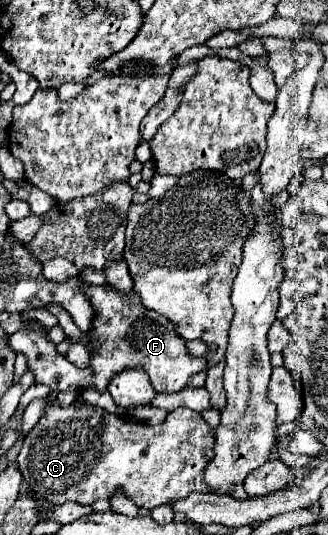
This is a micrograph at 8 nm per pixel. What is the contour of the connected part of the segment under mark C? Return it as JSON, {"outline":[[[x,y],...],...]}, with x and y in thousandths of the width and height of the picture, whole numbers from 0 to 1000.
{"outline":[[[162,750],[143,753],[125,783],[113,787],[113,794],[88,806],[88,813],[70,821],[70,836],[58,843],[58,854],[52,854],[52,869],[58,869],[58,880],[70,888],[70,895],[82,899],[82,907],[95,910],[101,925],[125,936],[143,936],[143,940],[168,940],[168,944],[192,944],[198,936],[223,936],[223,940],[241,940],[241,944],[284,944],[296,933],[338,933],[363,914],[375,918],[375,925],[387,933],[399,933],[418,948],[442,948],[442,951],[466,951],[479,944],[503,944],[503,940],[527,940],[540,933],[564,933],[576,921],[637,921],[637,907],[625,907],[625,895],[619,895],[619,880],[625,880],[625,869],[637,869],[637,862],[649,858],[649,813],[643,813],[643,802],[637,794],[625,791],[625,783],[601,772],[601,768],[582,768],[570,761],[546,761],[534,768],[521,768],[503,783],[503,791],[491,794],[442,794],[442,791],[418,791],[405,783],[381,783],[381,779],[357,779],[357,776],[338,776],[338,772],[320,772],[314,764],[296,764],[296,761],[277,761],[277,757],[247,757],[235,761],[229,753],[216,753],[210,761],[186,761],[186,757],[168,757]]]}

